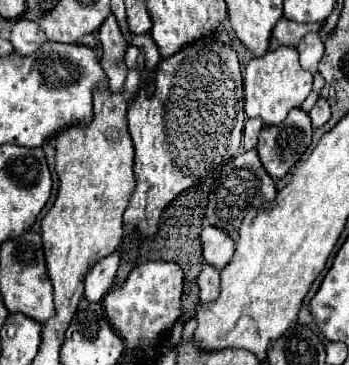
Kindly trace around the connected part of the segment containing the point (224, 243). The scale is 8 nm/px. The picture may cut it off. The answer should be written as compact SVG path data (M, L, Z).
M203 225L201 229L201 243L203 243L203 257L207 263L223 269L227 261L233 257L235 243L233 239L213 225Z

